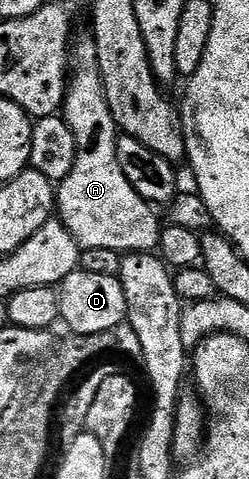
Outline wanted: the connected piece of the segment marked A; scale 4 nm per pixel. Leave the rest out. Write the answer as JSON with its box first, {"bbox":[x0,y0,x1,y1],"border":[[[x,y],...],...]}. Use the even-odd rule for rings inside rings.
{"bbox":[57,35,161,255],"border":[[[87,35],[80,41],[78,38],[71,46],[67,97],[63,100],[61,113],[69,131],[73,131],[73,139],[77,143],[79,152],[73,163],[73,171],[69,171],[67,178],[57,185],[57,217],[63,220],[63,225],[67,228],[64,230],[75,240],[76,246],[84,250],[107,248],[120,255],[158,250],[161,224],[159,225],[158,219],[155,218],[156,210],[144,197],[137,195],[129,179],[125,179],[125,171],[121,171],[121,163],[117,163],[117,143],[121,133],[109,111],[109,103],[105,99],[94,36]]]}

